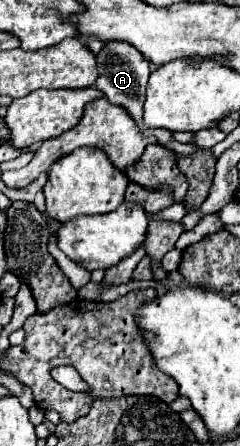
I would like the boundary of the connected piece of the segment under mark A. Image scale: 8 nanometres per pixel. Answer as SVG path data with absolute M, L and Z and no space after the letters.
M104 44L102 54L98 54L96 58L98 58L98 72L102 72L98 76L98 80L96 80L96 86L106 94L108 102L126 108L126 112L140 126L140 130L142 130L142 134L146 138L156 138L160 144L172 142L172 132L170 130L164 130L164 128L148 128L142 122L144 102L140 102L140 98L146 98L146 84L148 84L148 76L150 76L148 60L134 46L130 46L130 44Z

